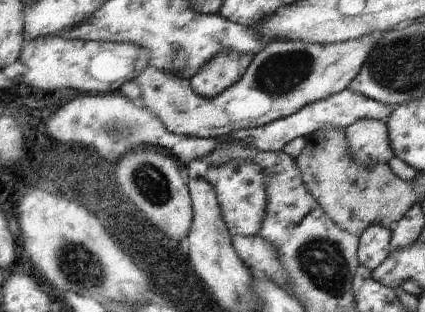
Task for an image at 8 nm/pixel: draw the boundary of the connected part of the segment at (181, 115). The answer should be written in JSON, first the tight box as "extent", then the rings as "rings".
{"extent":[133,32,384,139],"rings":[[[374,32],[353,40],[327,44],[273,40],[265,47],[265,50],[252,57],[251,64],[241,80],[214,99],[204,99],[196,95],[190,87],[189,79],[185,80],[175,74],[158,71],[150,66],[133,81],[139,85],[141,106],[160,120],[167,131],[189,138],[217,139],[237,130],[263,126],[291,116],[309,103],[325,100],[331,95],[347,90],[353,79],[356,79],[365,67],[372,50],[378,45],[377,37],[383,36],[384,33]]]}

